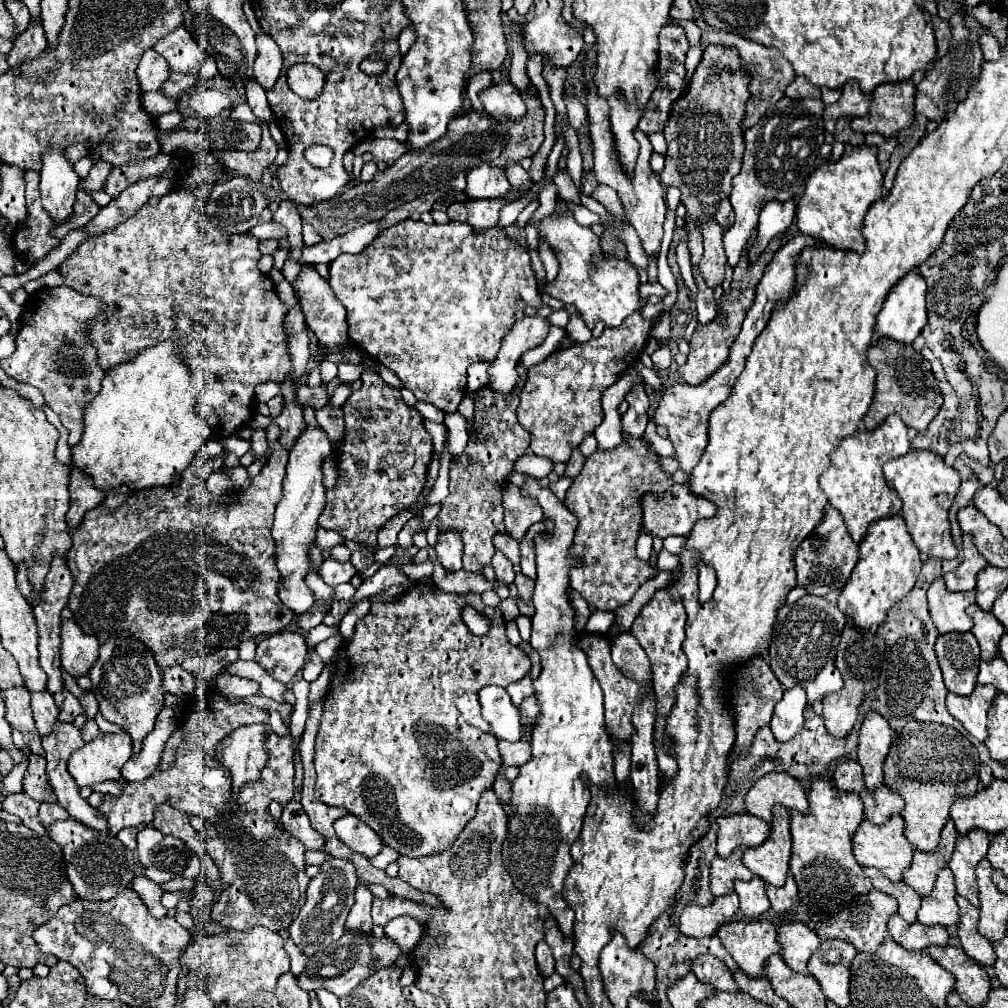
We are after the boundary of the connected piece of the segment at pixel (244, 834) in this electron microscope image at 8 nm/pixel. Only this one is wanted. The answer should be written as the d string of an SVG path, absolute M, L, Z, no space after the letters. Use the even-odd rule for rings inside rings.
M213 696L199 706L187 706L185 720L181 724L187 736L177 750L175 764L167 772L157 770L145 782L127 782L119 796L105 794L97 810L107 820L109 834L113 836L129 826L151 824L161 804L201 816L209 834L209 840L205 840L207 852L215 860L223 882L223 892L211 908L211 918L231 930L251 930L255 926L269 928L271 932L287 930L305 904L305 890L311 880L305 874L303 844L283 832L279 820L273 820L269 814L269 802L275 800L285 806L295 794L293 738L291 734L279 736L271 730L269 712L243 702L229 704L223 696ZM257 722L267 726L267 766L261 772L261 780L251 784L251 798L233 798L231 774L215 758L215 746L235 728Z

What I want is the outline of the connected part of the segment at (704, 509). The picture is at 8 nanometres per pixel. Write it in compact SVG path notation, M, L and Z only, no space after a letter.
M675 484L675 488L671 488L671 492L667 492L661 502L657 502L655 496L651 496L651 494L643 496L641 508L643 508L643 530L647 534L651 534L653 538L655 536L657 538L667 538L667 536L683 536L683 538L687 538L697 520L711 518L717 512L715 504L711 504L709 500L701 500L699 496L691 494L687 484Z

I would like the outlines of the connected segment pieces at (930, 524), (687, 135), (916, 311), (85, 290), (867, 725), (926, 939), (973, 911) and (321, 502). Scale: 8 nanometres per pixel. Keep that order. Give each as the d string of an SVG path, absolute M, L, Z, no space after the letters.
M909 450L905 456L891 460L883 466L885 480L891 488L897 490L899 498L903 500L901 516L907 522L907 530L925 556L937 556L937 558L955 558L957 548L951 538L951 526L949 526L949 508L957 496L961 478L959 472L943 462L943 458L935 452L927 450Z
M709 46L693 74L689 92L675 100L669 122L663 130L669 148L665 170L661 172L661 184L681 190L681 202L697 224L703 214L715 216L717 202L729 196L731 180L735 172L739 172L739 160L743 156L741 120L745 114L745 102L749 100L749 76L739 64L741 60L735 56L735 48Z
M913 270L911 274L905 274L903 278L897 280L897 284L889 290L885 304L877 316L877 326L875 326L875 334L877 336L889 336L895 342L905 342L911 344L915 340L915 336L923 330L923 326L927 324L927 308L925 308L925 294L927 294L927 284L923 282L923 278L919 276L917 270Z
M201 184L194 190L182 187L171 190L159 204L145 204L135 216L111 232L103 232L103 236L95 236L95 240L85 240L57 270L69 288L79 294L95 296L103 306L101 314L91 320L87 340L97 348L99 366L105 372L129 362L141 350L151 348L161 340L177 340L183 344L181 354L191 372L203 372L203 386L199 388L195 404L197 414L217 436L227 438L235 432L235 426L251 422L253 388L267 380L287 380L291 358L287 356L287 334L283 332L283 312L287 312L287 306L277 298L273 280L257 268L261 258L257 248L259 240L249 232L229 234L201 224L202 207L207 203L212 187L211 184Z
M875 710L867 712L859 730L857 762L863 766L863 778L871 790L883 784L883 762L887 758L891 740L893 730L889 728L887 720Z
M893 914L887 922L887 932L897 944L903 944L909 950L923 950L931 944L947 946L949 934L943 926L923 926L919 922L907 924L899 914Z
M955 896L959 904L959 928L957 936L961 940L961 948L969 958L979 962L981 966L993 966L995 962L995 952L991 942L979 934L977 930L977 920L979 920L979 908L969 904L963 896Z
M305 428L297 444L289 454L287 476L283 480L283 496L275 510L271 536L275 540L277 570L281 574L277 582L277 594L281 602L295 614L303 614L313 606L313 592L305 586L309 572L309 548L315 544L315 532L319 528L317 518L325 508L325 486L323 486L323 460L333 454L333 446L323 430Z

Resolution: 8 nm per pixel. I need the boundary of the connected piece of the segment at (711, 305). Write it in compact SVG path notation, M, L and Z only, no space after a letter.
M695 268L693 272L695 284L697 284L697 314L699 314L699 322L707 324L709 320L715 318L715 298L713 298L713 290L705 284L705 280L701 278L699 270Z

